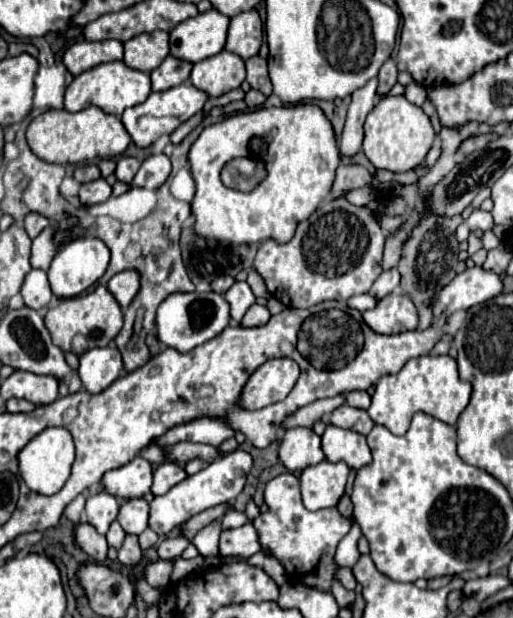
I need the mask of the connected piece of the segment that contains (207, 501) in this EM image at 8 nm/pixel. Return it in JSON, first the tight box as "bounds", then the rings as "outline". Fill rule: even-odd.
{"bounds":[149,449,253,535],"outline":[[[235,449],[231,453],[223,453],[223,457],[219,457],[219,461],[211,461],[199,473],[195,473],[195,475],[187,477],[185,481],[177,483],[169,493],[165,493],[161,497],[155,497],[151,501],[149,527],[153,531],[157,531],[159,535],[167,535],[169,531],[173,531],[181,523],[185,523],[189,517],[209,509],[209,507],[233,501],[243,491],[243,487],[247,483],[247,473],[251,471],[251,465],[253,465],[253,459],[243,449]]]}

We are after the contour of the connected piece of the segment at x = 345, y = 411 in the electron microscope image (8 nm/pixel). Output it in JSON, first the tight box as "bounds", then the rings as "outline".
{"bounds":[327,405,375,435],"outline":[[[341,405],[339,409],[335,409],[329,415],[327,421],[331,425],[343,427],[343,429],[351,429],[351,431],[357,431],[361,435],[367,435],[373,429],[373,425],[375,425],[365,409],[355,409],[355,407],[349,407],[349,405]]]}

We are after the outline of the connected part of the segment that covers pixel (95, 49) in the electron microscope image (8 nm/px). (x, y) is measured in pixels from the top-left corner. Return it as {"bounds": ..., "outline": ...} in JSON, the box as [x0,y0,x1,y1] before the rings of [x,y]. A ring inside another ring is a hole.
{"bounds":[63,41,123,75],"outline":[[[77,41],[63,53],[63,65],[69,73],[79,75],[95,65],[123,59],[123,45],[119,41]]]}

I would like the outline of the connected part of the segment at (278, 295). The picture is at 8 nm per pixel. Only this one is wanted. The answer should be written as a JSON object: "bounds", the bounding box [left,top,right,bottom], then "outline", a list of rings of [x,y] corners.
{"bounds":[253,199,385,307],"outline":[[[327,199],[317,207],[317,211],[309,219],[299,221],[295,237],[289,243],[279,245],[275,241],[263,241],[253,265],[267,283],[267,291],[275,299],[279,299],[285,307],[313,307],[327,299],[347,301],[353,295],[367,293],[373,281],[383,271],[381,269],[383,245],[385,233],[377,225],[373,211],[369,211],[367,207],[355,207],[347,199]]]}

